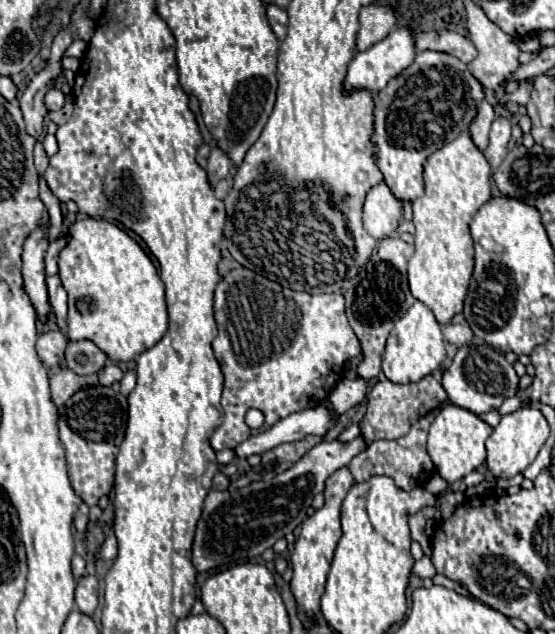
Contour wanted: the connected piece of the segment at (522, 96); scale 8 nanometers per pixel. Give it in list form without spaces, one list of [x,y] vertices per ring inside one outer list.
[[[524,81],[519,84],[518,89],[513,93],[506,93],[498,103],[498,106],[504,106],[507,102],[512,101],[519,105],[526,105],[530,99],[531,85]]]

